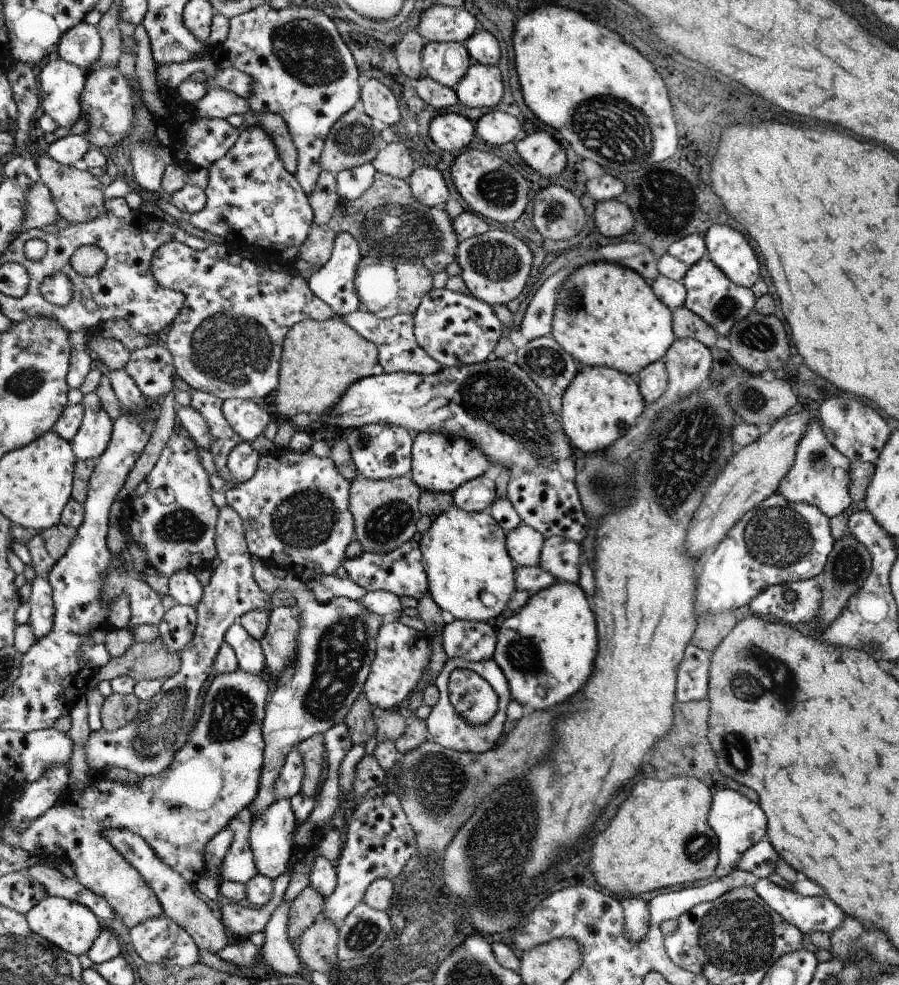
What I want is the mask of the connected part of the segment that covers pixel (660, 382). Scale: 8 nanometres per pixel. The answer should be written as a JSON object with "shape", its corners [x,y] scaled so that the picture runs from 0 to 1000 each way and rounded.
{"shape":[[[737,364],[730,365],[712,376],[706,385],[719,411],[724,411],[743,394],[743,378],[741,378],[740,366]]]}

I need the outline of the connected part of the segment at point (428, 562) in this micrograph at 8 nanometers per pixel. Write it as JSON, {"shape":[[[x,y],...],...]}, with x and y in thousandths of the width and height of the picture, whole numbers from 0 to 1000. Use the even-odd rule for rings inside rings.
{"shape":[[[504,512],[496,520],[481,528],[478,536],[471,540],[466,553],[476,586],[477,603],[492,619],[501,621],[507,628],[523,631],[542,631],[563,619],[565,609],[568,609],[574,600],[574,572],[563,558],[563,544],[564,540],[545,524],[543,518],[521,520]],[[536,601],[547,603],[552,607],[552,613],[547,616],[539,615],[534,608]]]}

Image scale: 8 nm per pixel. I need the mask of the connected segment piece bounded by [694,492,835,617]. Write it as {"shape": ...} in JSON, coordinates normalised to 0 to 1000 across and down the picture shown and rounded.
{"shape":[[[865,499],[832,518],[808,546],[779,570],[774,593],[774,626],[801,623],[833,613],[845,601],[864,593],[909,587],[928,556],[923,526],[901,512],[877,510]]]}

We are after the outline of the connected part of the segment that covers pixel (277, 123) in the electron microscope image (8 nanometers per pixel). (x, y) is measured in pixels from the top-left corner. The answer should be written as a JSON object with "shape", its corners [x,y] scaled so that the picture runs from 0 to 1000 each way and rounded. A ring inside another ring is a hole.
{"shape":[[[304,114],[288,115],[288,117],[287,128],[291,128],[303,138],[303,144],[309,150],[309,156],[311,156],[311,162],[314,162],[316,171],[325,179],[328,179],[331,169],[331,154],[329,148],[327,148],[327,142],[325,142],[318,122]]]}

